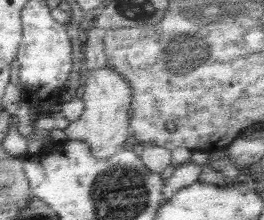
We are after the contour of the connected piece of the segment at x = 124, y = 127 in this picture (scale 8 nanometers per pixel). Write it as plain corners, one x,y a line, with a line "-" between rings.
104,50
100,62
95,71
89,75
85,84
82,97
84,112
77,121
71,122
64,129
69,140
83,140
90,145
92,154
98,158
106,158
113,155
128,141
129,137
129,109
131,107
131,86
126,78
119,72
111,69
108,58
104,56

